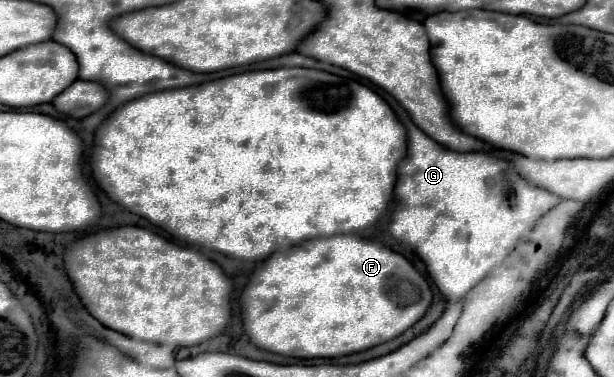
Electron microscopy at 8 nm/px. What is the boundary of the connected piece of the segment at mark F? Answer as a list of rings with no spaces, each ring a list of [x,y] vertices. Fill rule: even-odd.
[[[340,235],[302,241],[292,249],[268,257],[252,273],[240,305],[246,335],[256,347],[298,359],[334,359],[366,351],[402,335],[426,315],[432,305],[432,291],[428,281],[404,255],[360,235]]]

